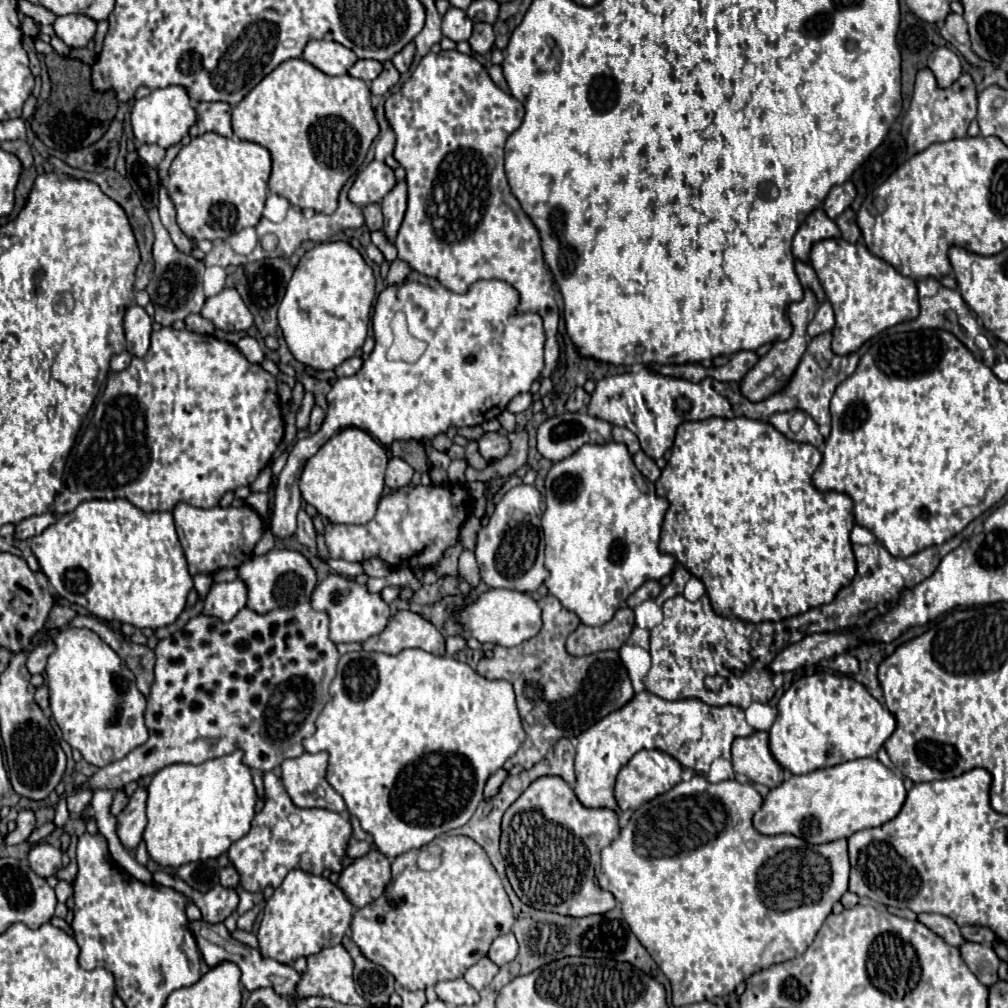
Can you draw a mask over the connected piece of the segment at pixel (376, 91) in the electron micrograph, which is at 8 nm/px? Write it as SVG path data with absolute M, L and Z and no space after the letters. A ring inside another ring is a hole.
M384 62L382 74L380 74L380 76L372 82L372 86L370 86L372 94L374 94L374 96L386 94L386 92L398 82L398 78L400 78L400 74L398 74L398 70L394 68L394 64L392 64L392 62Z

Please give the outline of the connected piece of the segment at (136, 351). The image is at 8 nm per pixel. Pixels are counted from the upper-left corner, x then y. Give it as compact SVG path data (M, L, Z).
M130 306L124 314L126 348L132 356L144 356L150 348L152 320L142 306Z

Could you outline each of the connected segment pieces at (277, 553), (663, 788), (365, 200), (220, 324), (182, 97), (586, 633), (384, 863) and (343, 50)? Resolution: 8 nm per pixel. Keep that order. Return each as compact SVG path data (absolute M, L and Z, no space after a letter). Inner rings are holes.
M272 548L268 554L252 556L250 562L244 562L238 568L238 576L248 584L248 608L254 612L270 612L272 608L292 608L292 604L308 602L310 594L316 586L316 570L310 560L290 548ZM296 576L296 578L284 578Z
M640 750L620 770L620 774L616 778L614 796L616 796L618 806L622 810L636 810L636 808L640 808L644 802L648 802L648 800L668 792L672 786L676 786L680 782L680 772L682 772L680 762L676 758L672 758L670 754L666 754L662 750Z
M372 160L354 180L348 198L352 204L364 208L382 202L382 198L396 186L394 172L378 160Z
M224 288L220 294L206 298L200 314L224 332L242 332L254 324L250 310L234 288Z
M168 86L150 92L146 98L140 98L132 106L132 132L134 138L144 144L158 144L162 148L178 144L196 122L196 112L192 102L182 86Z
M620 608L610 622L604 626L584 626L580 624L566 642L566 650L572 656L586 656L604 650L618 650L630 638L634 628L634 612L632 608Z
M370 850L366 856L356 858L348 868L344 868L344 872L338 878L338 888L346 894L348 902L354 908L364 908L384 894L388 880L390 880L390 860L382 852Z
M310 40L304 48L302 58L328 76L342 76L352 68L352 64L358 62L358 56L352 50L338 42L326 40Z

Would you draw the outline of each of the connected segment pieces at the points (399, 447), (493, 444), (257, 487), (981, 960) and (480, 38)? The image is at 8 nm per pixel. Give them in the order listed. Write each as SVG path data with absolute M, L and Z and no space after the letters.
M410 440L410 442L394 442L390 446L390 450L392 450L392 454L396 458L402 458L404 462L408 462L416 472L420 472L420 474L430 472L426 450L424 450L424 446L420 442L416 442L416 440Z
M488 432L482 436L482 440L478 442L478 452L482 454L482 458L486 458L488 462L494 460L502 460L508 452L510 452L510 442L506 436L498 434L498 432Z
M266 466L264 472L260 472L260 476L250 484L250 490L252 492L270 492L270 488L272 488L272 472Z
M964 942L960 946L960 954L984 986L992 986L998 982L998 956L990 946Z
M474 24L474 32L470 36L470 48L472 52L476 54L486 54L488 50L492 50L494 46L494 32L492 32L492 26L490 24Z

